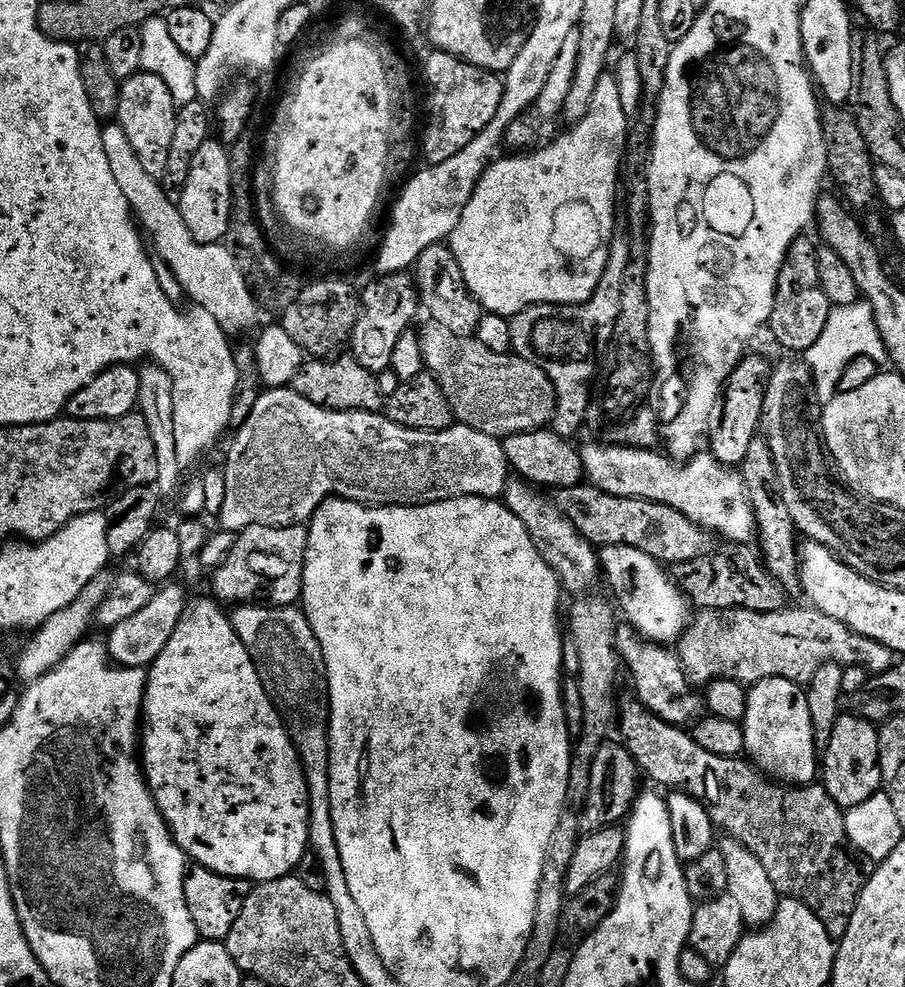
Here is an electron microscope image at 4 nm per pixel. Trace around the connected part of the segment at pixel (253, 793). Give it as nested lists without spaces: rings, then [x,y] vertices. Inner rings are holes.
[[[193,595],[178,622],[178,630],[174,630],[173,637],[166,644],[166,650],[162,650],[162,654],[158,654],[156,661],[147,669],[148,685],[144,691],[142,717],[144,779],[148,782],[152,797],[156,799],[158,810],[163,814],[164,821],[168,823],[168,828],[172,831],[176,845],[189,861],[195,862],[201,868],[214,870],[223,876],[232,876],[236,880],[253,882],[277,880],[283,876],[293,875],[297,871],[296,867],[303,862],[304,855],[309,855],[310,794],[300,754],[288,733],[284,718],[268,696],[262,678],[256,669],[256,663],[250,658],[246,646],[242,646],[242,638],[238,638],[229,613],[223,610],[225,611],[221,601],[211,595]]]

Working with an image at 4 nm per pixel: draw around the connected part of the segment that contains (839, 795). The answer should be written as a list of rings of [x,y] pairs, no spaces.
[[[841,715],[827,748],[822,752],[822,783],[830,798],[834,798],[836,805],[845,810],[862,806],[866,798],[874,798],[874,794],[881,792],[883,782],[877,725],[863,716]]]

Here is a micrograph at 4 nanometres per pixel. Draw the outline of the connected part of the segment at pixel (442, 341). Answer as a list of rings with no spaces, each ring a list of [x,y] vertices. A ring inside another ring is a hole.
[[[428,322],[424,329],[419,329],[418,335],[425,369],[442,386],[459,423],[497,438],[513,436],[519,432],[538,432],[551,425],[556,413],[556,391],[552,379],[537,364],[511,351],[494,353],[477,338],[459,336],[435,322]]]

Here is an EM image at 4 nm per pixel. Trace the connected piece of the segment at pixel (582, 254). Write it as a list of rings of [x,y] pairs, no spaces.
[[[606,74],[598,82],[598,90],[594,90],[594,98],[590,102],[590,110],[586,118],[567,129],[565,136],[557,138],[553,144],[545,143],[543,146],[523,154],[508,154],[488,165],[482,174],[466,210],[462,210],[462,218],[450,237],[450,247],[454,258],[458,258],[458,266],[462,266],[462,274],[466,278],[466,286],[480,303],[485,313],[511,318],[517,316],[535,304],[581,304],[586,302],[598,290],[602,282],[602,274],[610,258],[610,245],[617,235],[616,229],[616,183],[622,180],[622,161],[626,156],[628,138],[630,135],[630,114],[622,106],[622,94],[618,94],[618,82],[615,75]]]

